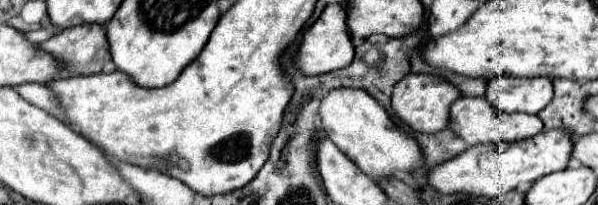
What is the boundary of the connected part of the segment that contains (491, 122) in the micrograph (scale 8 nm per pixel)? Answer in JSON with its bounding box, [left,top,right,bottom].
[449,96,543,146]

